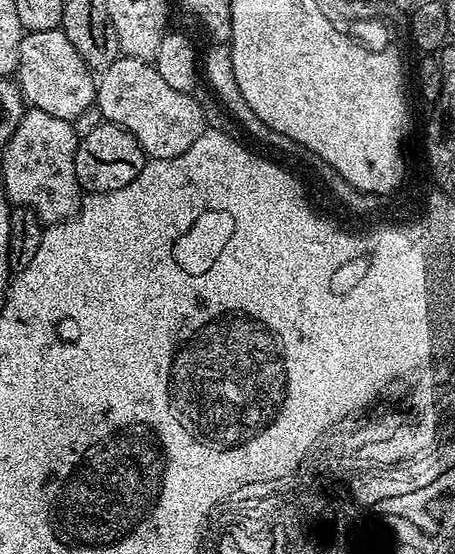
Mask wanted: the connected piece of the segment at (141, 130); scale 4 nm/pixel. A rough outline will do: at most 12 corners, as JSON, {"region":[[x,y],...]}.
{"region":[[149,60],[99,72],[95,106],[149,160],[186,153],[206,129],[192,93]]}

